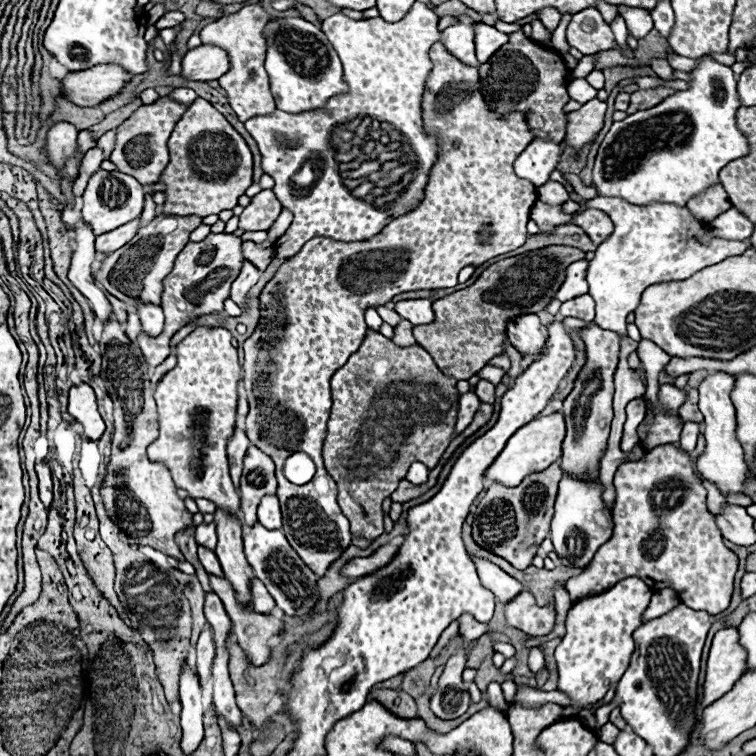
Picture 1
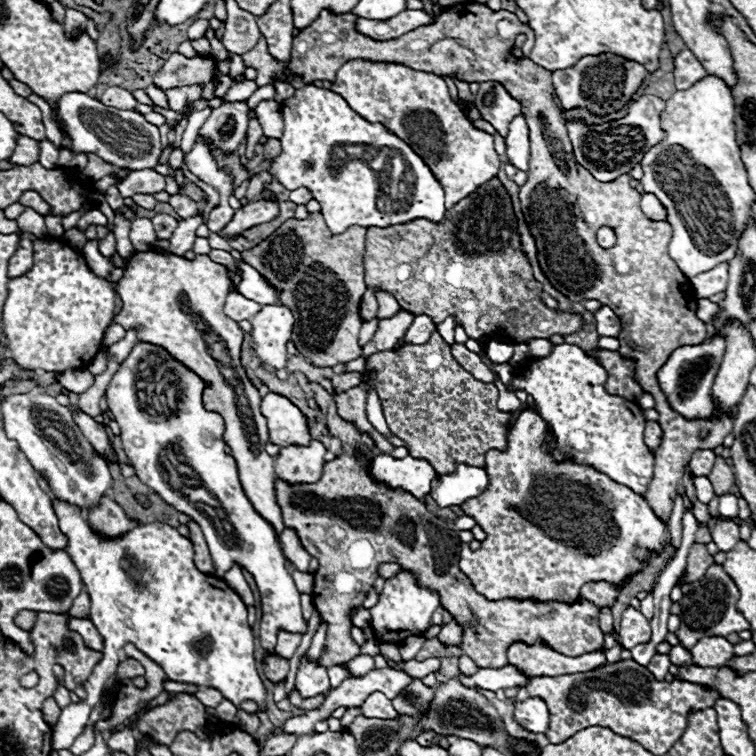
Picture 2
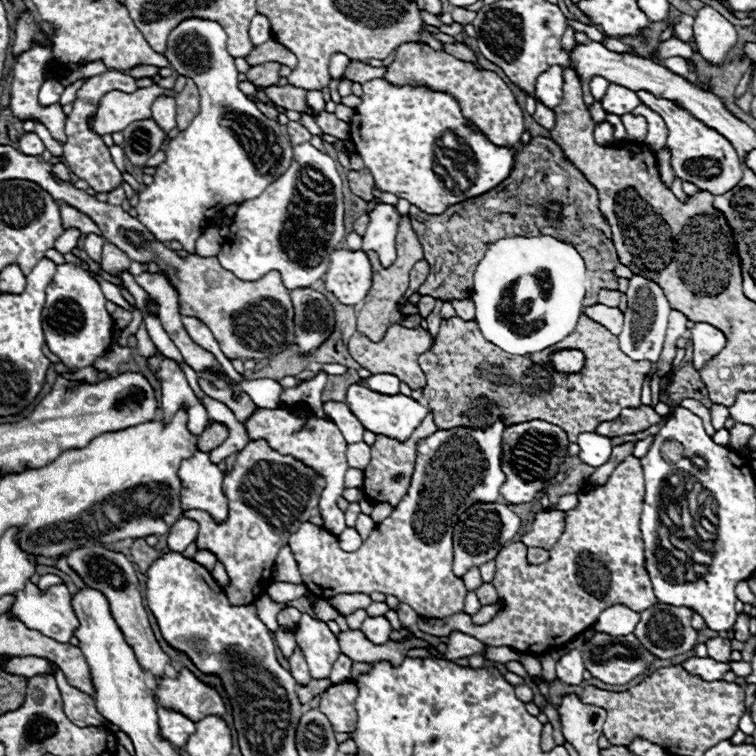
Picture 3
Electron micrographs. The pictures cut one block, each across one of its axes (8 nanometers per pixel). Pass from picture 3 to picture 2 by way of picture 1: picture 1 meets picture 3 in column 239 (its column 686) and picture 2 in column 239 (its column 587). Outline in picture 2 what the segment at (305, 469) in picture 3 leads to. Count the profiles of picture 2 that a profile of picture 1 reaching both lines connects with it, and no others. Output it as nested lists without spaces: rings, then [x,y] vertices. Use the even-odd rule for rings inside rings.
[[[232,566],[232,568],[224,574],[224,580],[226,580],[226,584],[246,602],[246,606],[252,606],[252,604],[254,604],[254,594],[252,594],[248,582],[244,580],[240,566]]]

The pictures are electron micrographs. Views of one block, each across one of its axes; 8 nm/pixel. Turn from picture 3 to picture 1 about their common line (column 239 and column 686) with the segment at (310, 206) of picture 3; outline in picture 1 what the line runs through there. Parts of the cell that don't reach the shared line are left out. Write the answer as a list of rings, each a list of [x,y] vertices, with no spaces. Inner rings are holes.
[[[596,196],[592,200],[579,203],[584,209],[596,208],[606,212],[614,222],[614,232],[608,240],[604,240],[596,252],[594,258],[588,264],[588,286],[590,296],[596,300],[596,318],[594,322],[600,328],[614,330],[618,334],[626,334],[626,316],[638,308],[642,292],[658,282],[666,280],[684,280],[686,276],[692,276],[698,272],[698,268],[706,268],[710,264],[716,264],[718,260],[724,260],[726,256],[736,256],[738,252],[750,248],[750,240],[722,240],[716,236],[710,236],[706,230],[706,224],[698,222],[694,216],[690,216],[688,208],[674,208],[666,204],[648,204],[648,206],[634,206],[626,200],[606,200],[602,196]]]

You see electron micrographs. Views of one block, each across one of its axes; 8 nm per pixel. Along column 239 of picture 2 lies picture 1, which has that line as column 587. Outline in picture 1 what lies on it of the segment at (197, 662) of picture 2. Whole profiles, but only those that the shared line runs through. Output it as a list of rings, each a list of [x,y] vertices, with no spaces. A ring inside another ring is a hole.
[[[624,578],[618,584],[614,584],[612,588],[604,590],[600,594],[584,596],[570,606],[568,616],[566,616],[566,634],[560,638],[560,644],[554,650],[554,658],[556,658],[556,666],[558,666],[558,690],[568,694],[572,700],[572,704],[566,708],[572,708],[576,712],[584,710],[586,706],[602,700],[604,694],[610,690],[610,684],[614,684],[622,678],[622,674],[626,672],[626,668],[630,664],[630,656],[634,652],[632,634],[644,622],[642,614],[650,604],[650,596],[652,596],[652,590],[640,578]]]

